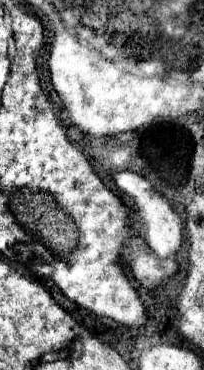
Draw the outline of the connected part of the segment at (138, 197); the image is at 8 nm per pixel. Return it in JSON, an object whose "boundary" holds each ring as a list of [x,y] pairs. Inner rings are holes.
{"boundary":[[[115,171],[111,173],[117,189],[127,195],[129,199],[133,199],[133,209],[135,209],[135,215],[137,215],[137,221],[145,227],[145,233],[143,233],[143,239],[147,241],[147,245],[159,255],[159,257],[173,257],[181,245],[183,245],[183,223],[181,219],[177,217],[177,213],[173,211],[173,207],[169,205],[169,201],[159,195],[153,185],[139,173],[133,173],[133,171]]]}

